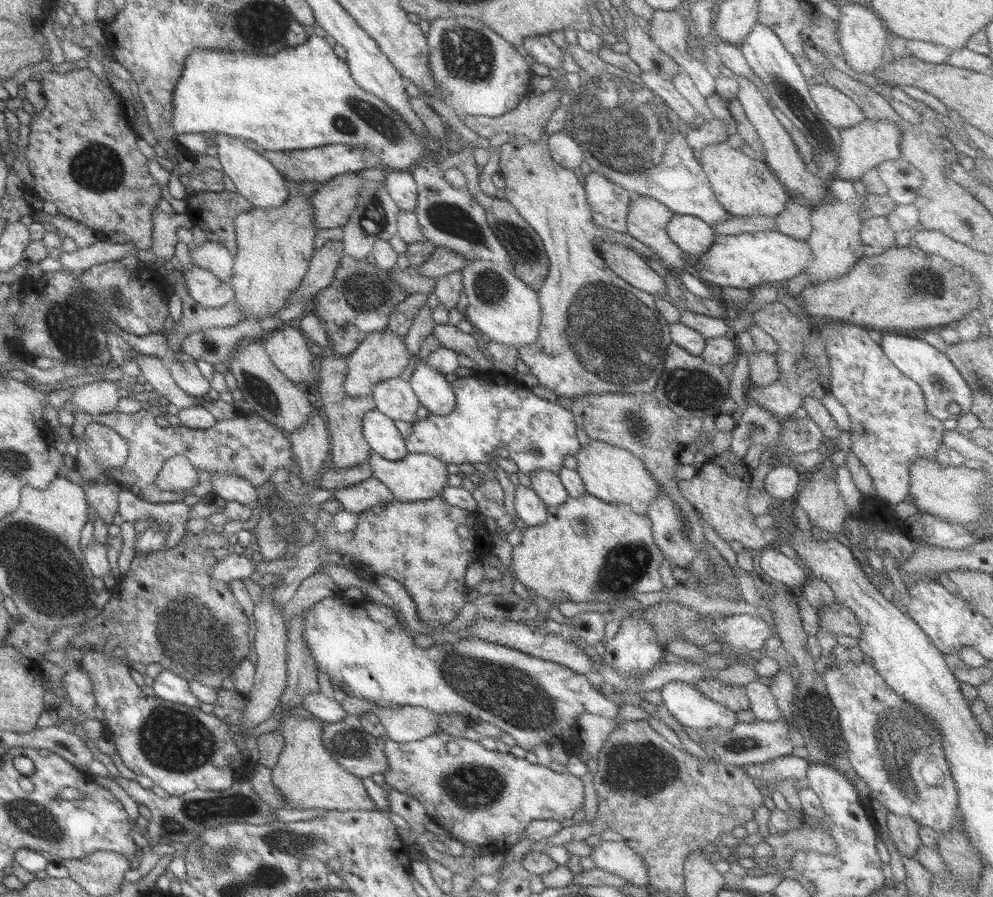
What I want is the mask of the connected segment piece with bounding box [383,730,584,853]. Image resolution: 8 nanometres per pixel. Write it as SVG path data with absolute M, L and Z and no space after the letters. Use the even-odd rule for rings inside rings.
M442 730L410 743L388 740L383 750L388 761L388 770L383 775L392 789L418 800L424 805L428 819L457 841L472 841L490 853L508 851L520 842L530 823L536 820L562 823L572 819L583 806L581 777L532 765L511 753L486 751L478 741L449 736ZM449 742L460 747L456 756L446 751Z

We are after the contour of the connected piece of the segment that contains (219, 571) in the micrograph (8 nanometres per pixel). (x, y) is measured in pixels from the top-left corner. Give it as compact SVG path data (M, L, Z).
M231 552L225 558L218 560L209 573L211 577L216 577L226 584L233 580L244 580L244 578L256 579L258 577L254 567L256 562L256 559Z

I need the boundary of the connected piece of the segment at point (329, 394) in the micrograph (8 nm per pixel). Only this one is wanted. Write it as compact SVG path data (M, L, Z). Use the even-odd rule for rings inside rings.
M330 353L324 356L315 374L319 381L318 394L320 402L318 406L327 424L330 444L332 444L331 466L338 468L352 468L363 463L370 456L372 450L362 434L362 421L367 412L375 410L373 398L351 397L345 393L343 384L347 375L347 357L337 357Z

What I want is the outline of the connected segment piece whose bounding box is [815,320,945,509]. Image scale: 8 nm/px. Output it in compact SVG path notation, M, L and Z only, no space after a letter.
M816 320L815 322L826 341L826 353L831 372L829 393L846 408L849 414L850 452L868 470L876 489L875 500L890 505L894 509L896 505L909 500L910 465L920 458L935 458L938 447L943 444L945 428L941 420L934 418L928 412L923 392L918 383L904 376L898 368L894 368L894 364L884 356L882 348L868 336L867 329L840 321Z

